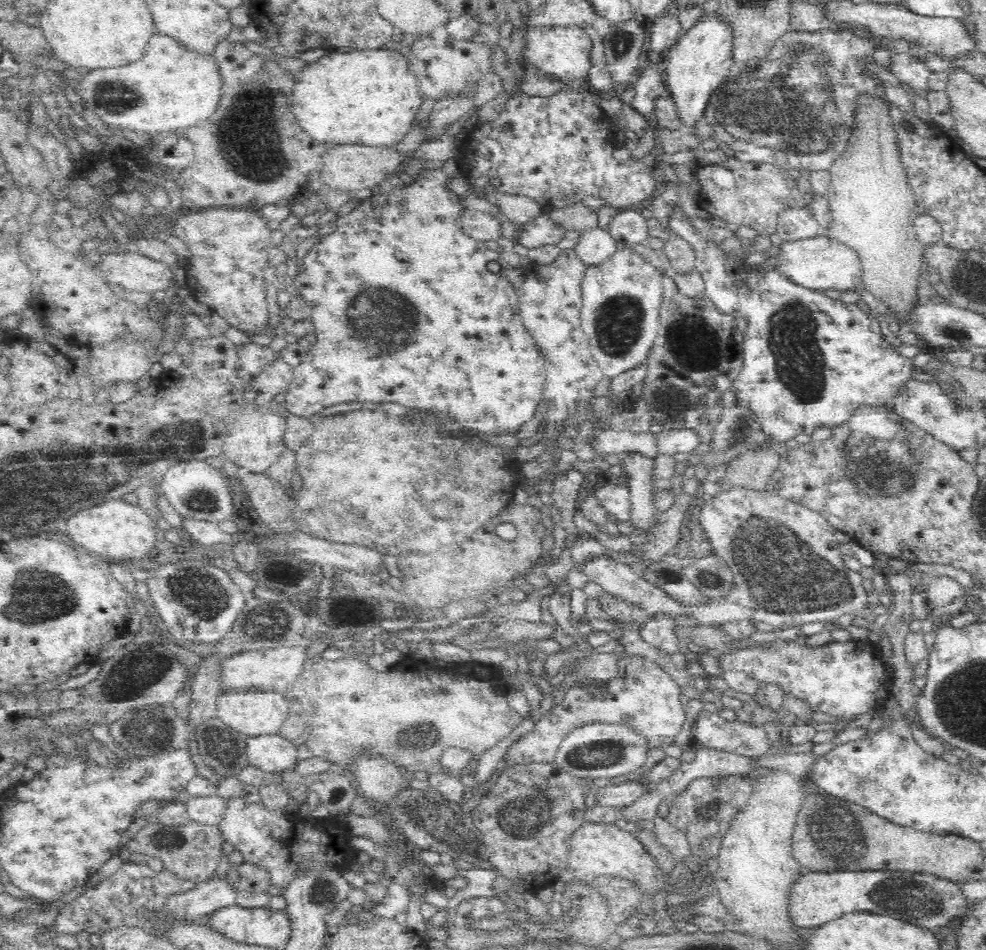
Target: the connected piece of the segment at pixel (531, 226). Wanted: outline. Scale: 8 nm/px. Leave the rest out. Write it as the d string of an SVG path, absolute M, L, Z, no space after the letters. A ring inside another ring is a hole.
M537 216L530 222L519 227L516 243L526 248L540 248L546 245L556 245L564 236L563 228L554 226L547 216Z

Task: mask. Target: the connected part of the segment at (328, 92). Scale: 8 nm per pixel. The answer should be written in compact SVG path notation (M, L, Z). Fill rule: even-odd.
M334 50L313 63L308 63L300 73L294 76L289 104L294 120L322 144L364 144L364 146L393 147L414 126L414 120L420 109L422 99L419 96L417 78L408 67L407 57L399 50Z

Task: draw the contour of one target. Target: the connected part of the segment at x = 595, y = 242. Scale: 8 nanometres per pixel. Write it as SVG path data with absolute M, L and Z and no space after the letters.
M596 226L593 229L584 229L580 240L576 244L576 255L586 266L602 264L617 252L617 242L611 237L608 230Z

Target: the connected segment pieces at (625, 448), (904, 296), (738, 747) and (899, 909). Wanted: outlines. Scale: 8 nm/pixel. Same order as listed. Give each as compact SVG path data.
M614 426L602 429L588 443L594 448L595 458L616 454L619 462L622 462L624 456L632 452L654 458L657 455L655 436L656 434L650 430L638 433L627 428Z
M860 96L856 101L858 101L858 104L856 104L858 105L858 110L856 110L856 124L854 124L854 132L852 132L852 136L850 140L848 140L848 148L846 148L846 152L842 154L842 158L830 168L830 174L832 174L831 185L825 196L831 212L831 223L820 233L825 234L830 240L837 240L840 244L852 250L854 255L858 255L860 267L862 267L862 285L866 288L866 291L876 296L876 298L878 298L882 304L888 306L888 308L897 310L901 316L906 316L906 314L910 312L910 308L914 308L916 302L918 302L917 290L919 277L922 275L921 266L925 258L924 245L917 239L917 234L914 230L914 220L919 216L916 208L915 194L907 181L905 172L902 172L902 168L900 168L900 164L898 164L899 152L897 145L894 144L895 132L893 128L891 128L891 120L889 119L889 114L887 114L887 104L885 104L883 100L878 100L875 96Z
M698 709L693 724L692 745L714 748L755 759L769 753L774 729L770 726L754 726L738 718L728 721L719 714Z
M808 872L792 886L788 896L788 918L798 928L812 928L834 920L846 912L886 912L888 916L926 926L928 930L948 929L954 920L963 916L969 901L958 885L926 874L910 872Z

